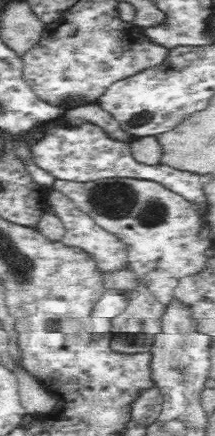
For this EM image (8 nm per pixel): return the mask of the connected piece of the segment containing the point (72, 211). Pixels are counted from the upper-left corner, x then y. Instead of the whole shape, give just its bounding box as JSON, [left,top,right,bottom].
[48,190,128,272]

